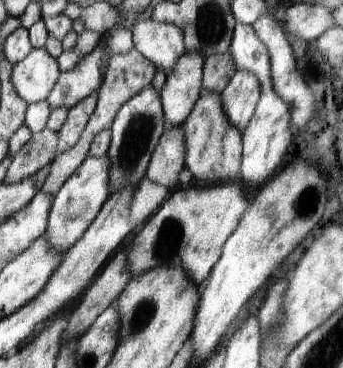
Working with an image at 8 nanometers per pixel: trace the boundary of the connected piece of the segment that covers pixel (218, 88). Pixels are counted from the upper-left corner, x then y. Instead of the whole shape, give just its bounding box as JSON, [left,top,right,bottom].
[202,53,238,93]

